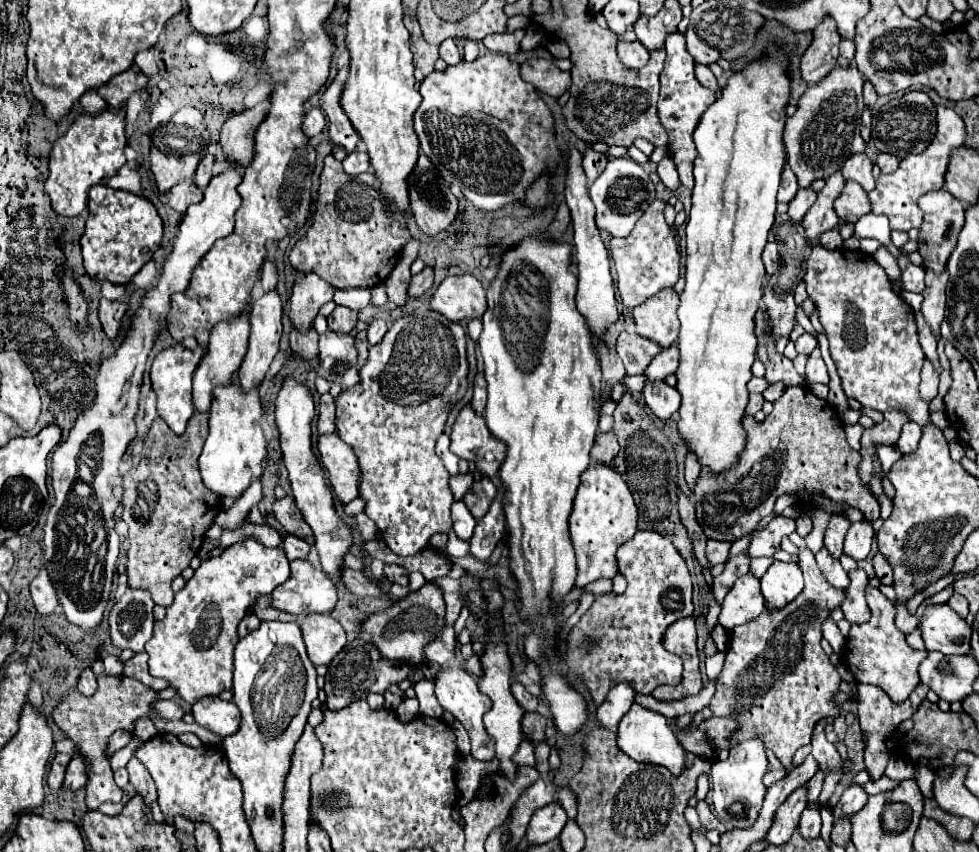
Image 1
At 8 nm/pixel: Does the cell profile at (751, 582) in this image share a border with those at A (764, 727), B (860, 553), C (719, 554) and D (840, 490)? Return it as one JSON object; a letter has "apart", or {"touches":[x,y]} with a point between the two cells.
{"A":{"touches":[748,621]},"B":"apart","C":"apart","D":"apart"}

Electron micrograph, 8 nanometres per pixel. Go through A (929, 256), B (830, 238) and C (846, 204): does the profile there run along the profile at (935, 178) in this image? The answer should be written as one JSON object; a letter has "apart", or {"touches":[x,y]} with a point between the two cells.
{"A":{"touches":[919,205]},"B":"apart","C":{"touches":[869,202]}}

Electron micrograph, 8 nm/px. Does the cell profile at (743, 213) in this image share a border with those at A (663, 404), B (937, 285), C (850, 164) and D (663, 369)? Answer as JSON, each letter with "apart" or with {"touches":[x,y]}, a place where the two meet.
{"A":{"touches":[680,400]},"B":"apart","C":"apart","D":{"touches":[679,357]}}

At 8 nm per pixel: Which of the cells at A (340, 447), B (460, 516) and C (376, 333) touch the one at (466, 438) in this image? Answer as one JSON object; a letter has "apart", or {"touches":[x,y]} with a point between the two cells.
{"A":"apart","B":"apart","C":"apart"}

